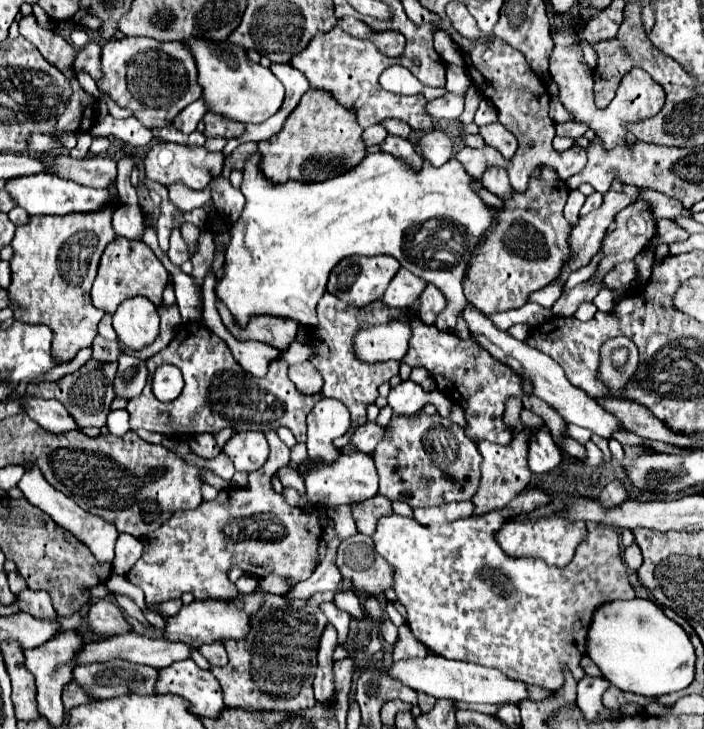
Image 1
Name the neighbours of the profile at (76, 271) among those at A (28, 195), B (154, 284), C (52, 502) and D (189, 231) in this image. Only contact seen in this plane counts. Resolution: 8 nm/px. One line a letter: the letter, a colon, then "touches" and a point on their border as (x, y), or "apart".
A: touches (73, 212)
B: touches (94, 275)
C: apart
D: apart

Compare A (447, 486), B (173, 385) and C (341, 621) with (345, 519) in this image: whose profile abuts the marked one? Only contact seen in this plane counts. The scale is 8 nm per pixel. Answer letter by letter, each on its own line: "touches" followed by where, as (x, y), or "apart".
A: apart
B: apart
C: apart

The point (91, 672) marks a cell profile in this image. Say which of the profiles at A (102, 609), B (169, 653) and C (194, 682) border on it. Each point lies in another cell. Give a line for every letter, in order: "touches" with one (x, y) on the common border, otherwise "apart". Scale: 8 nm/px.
A: apart
B: touches (121, 659)
C: touches (154, 681)

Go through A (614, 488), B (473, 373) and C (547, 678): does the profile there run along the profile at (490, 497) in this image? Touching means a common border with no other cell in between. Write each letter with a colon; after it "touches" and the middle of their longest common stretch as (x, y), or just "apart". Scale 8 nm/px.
A: apart
B: touches (493, 442)
C: touches (503, 506)

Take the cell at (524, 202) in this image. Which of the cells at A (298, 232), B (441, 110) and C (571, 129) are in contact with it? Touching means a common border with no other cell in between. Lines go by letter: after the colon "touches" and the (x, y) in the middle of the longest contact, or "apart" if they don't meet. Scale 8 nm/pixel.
A: touches (462, 283)
B: apart
C: apart

